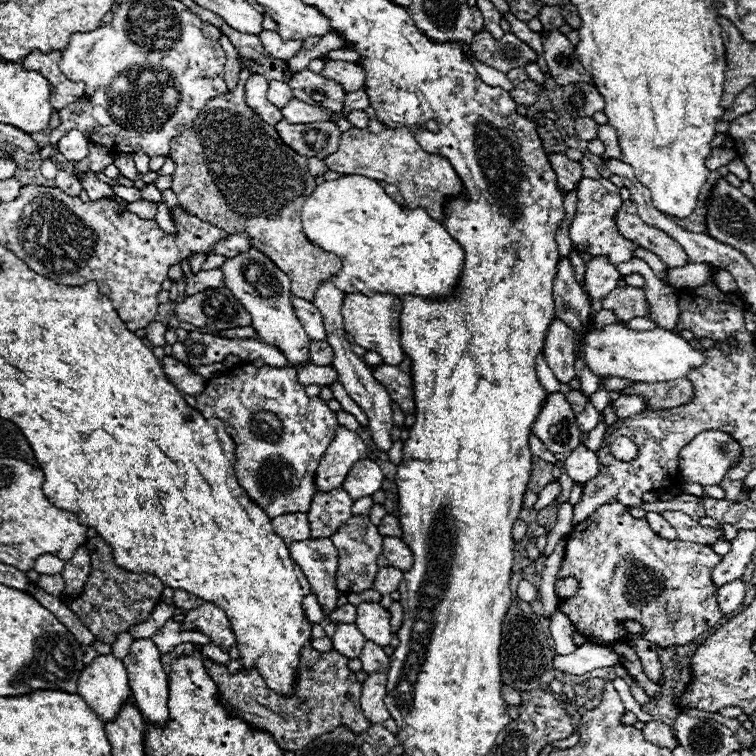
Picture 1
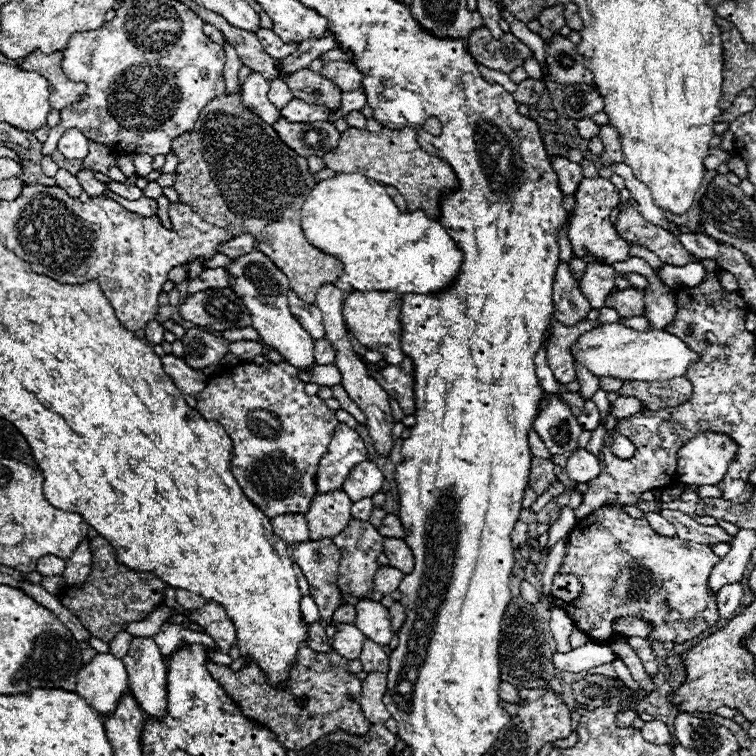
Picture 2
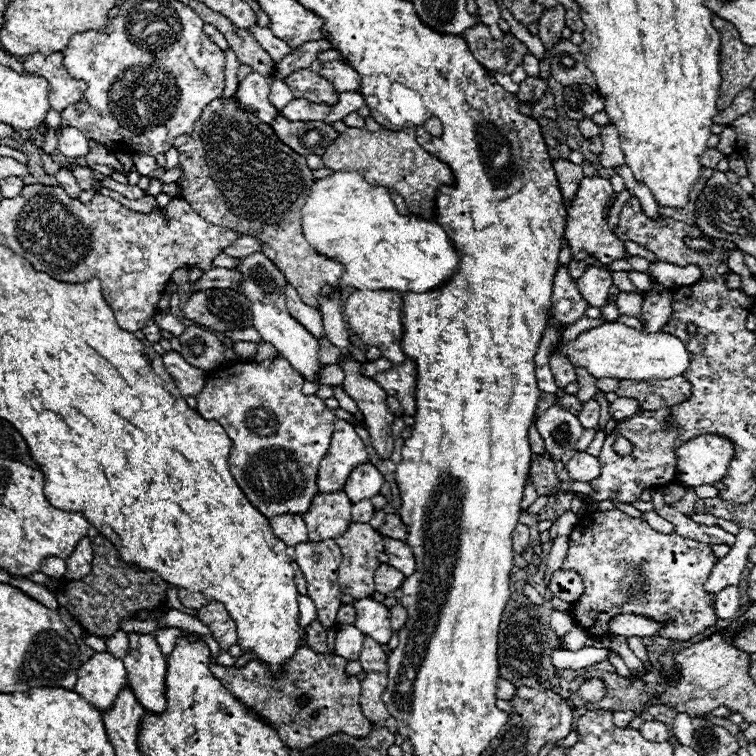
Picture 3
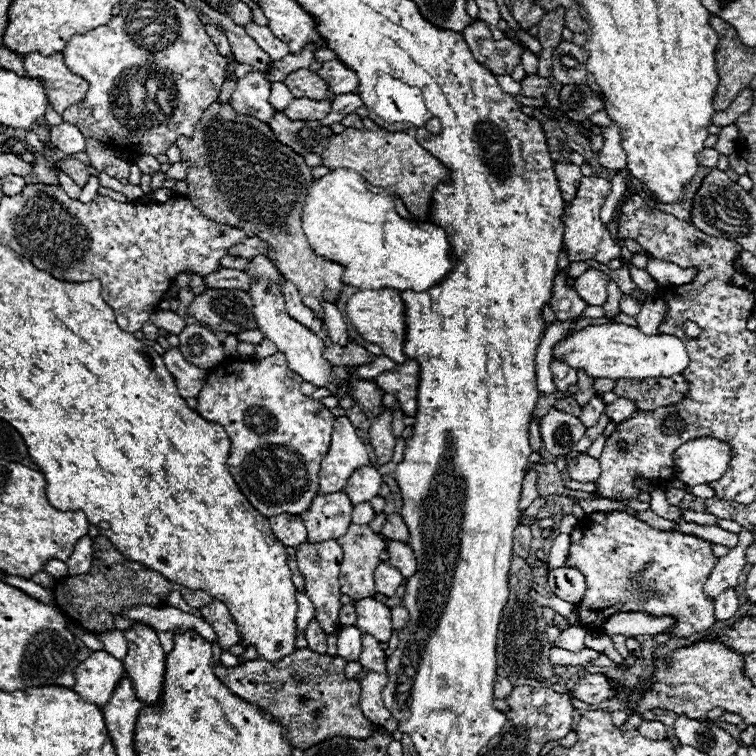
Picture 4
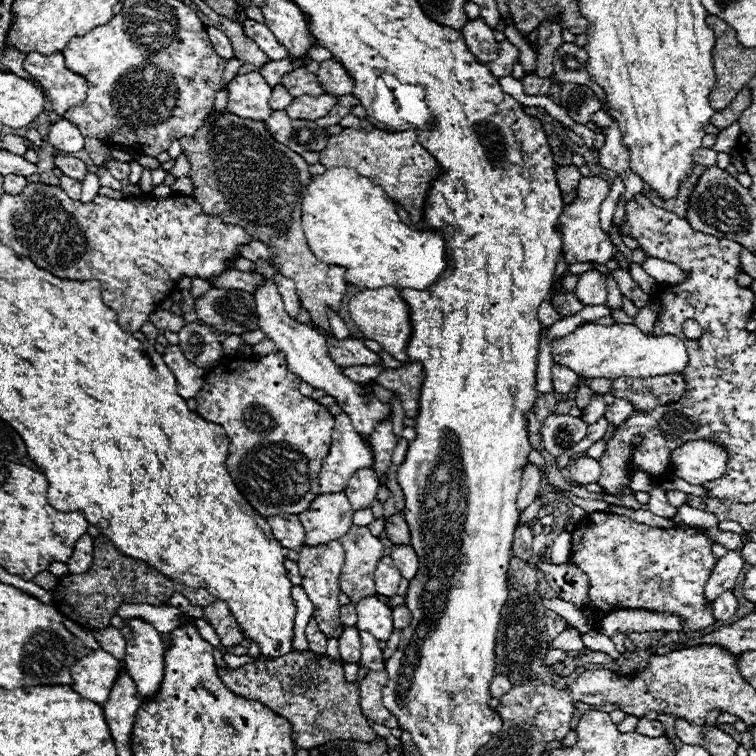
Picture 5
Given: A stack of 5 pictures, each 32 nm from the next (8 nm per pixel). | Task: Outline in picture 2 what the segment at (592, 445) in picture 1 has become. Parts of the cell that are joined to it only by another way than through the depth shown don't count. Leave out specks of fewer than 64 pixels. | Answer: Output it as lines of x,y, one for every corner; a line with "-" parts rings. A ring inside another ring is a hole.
598,426
598,428
592,432
592,440
590,440
590,444
586,446
586,450
588,450
588,452
594,452
594,454
598,454
598,452
600,452
600,448
602,448
604,436
606,436
606,430
604,430
604,426

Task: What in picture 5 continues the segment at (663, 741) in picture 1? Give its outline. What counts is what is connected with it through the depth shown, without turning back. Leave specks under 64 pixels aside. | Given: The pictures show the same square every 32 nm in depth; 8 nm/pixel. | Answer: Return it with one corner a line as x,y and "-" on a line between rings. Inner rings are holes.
640,718
638,724
636,724
636,732
656,738
656,736
662,736
662,734
664,734
664,726
662,726
658,720
652,722
652,720
648,720
648,718

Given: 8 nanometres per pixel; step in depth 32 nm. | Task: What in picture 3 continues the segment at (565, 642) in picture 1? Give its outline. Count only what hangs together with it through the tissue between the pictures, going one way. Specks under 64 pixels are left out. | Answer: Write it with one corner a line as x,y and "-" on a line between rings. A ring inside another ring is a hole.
554,610
554,612
552,612
552,622
550,622
550,626
556,630
558,638
562,638
562,636
564,636
564,634
574,626
574,624
572,624
570,616
566,616
566,614

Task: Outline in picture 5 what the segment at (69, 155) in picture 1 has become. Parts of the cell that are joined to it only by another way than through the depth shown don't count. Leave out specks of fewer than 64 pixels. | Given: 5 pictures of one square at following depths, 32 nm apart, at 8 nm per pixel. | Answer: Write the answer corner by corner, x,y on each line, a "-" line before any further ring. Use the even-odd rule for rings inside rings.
60,118
56,124
50,126
48,138
52,142
52,146
64,154
72,154
84,148
84,136
78,130
76,124
70,124
70,120

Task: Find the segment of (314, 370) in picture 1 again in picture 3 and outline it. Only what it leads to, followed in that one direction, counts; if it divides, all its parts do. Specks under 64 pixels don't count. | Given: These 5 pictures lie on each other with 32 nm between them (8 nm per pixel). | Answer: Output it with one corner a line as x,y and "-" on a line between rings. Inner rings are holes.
326,365
324,370
324,384
330,384
330,386
341,385
344,380
344,371
339,365

